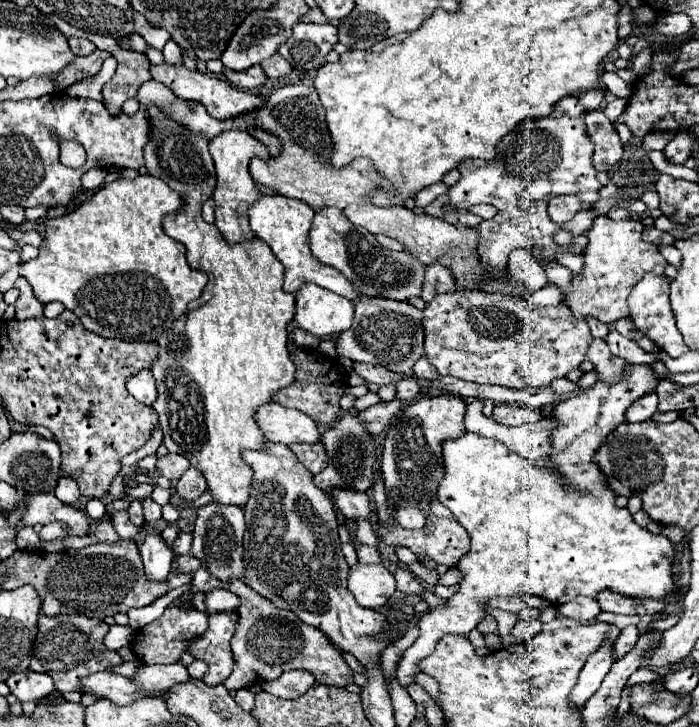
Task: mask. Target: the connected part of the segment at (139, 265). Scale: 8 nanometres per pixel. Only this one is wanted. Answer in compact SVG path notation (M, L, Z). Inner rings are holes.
M138 175L136 179L112 181L70 215L50 219L42 225L44 245L40 247L40 255L20 265L20 275L32 285L40 303L60 301L66 309L76 313L88 331L100 337L140 343L158 341L158 337L186 313L188 303L202 295L208 283L206 273L186 263L186 247L168 237L162 229L164 217L182 207L184 199L158 177Z

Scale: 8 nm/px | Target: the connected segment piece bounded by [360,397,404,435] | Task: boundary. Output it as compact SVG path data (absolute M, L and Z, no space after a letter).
M396 397L396 399L388 401L388 403L378 403L378 405L372 405L370 409L366 409L366 411L362 411L360 419L366 421L372 435L380 435L380 433L388 431L390 421L402 411L402 407L404 407L402 399Z

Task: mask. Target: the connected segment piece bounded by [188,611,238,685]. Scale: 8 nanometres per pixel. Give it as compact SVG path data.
M224 611L224 613L210 615L210 627L206 635L202 635L200 639L194 639L188 647L188 651L194 657L204 659L208 663L210 671L204 677L208 685L222 683L232 671L234 659L232 659L230 639L234 635L236 621L238 621L236 611Z

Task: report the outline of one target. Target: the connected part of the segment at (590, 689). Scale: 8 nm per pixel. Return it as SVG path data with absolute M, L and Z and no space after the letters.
M610 625L602 645L588 657L586 665L580 671L580 679L576 683L576 687L570 693L570 703L578 709L584 707L584 703L598 691L604 675L610 671L612 663L616 661L614 655L614 643L620 635L620 629L616 625Z

